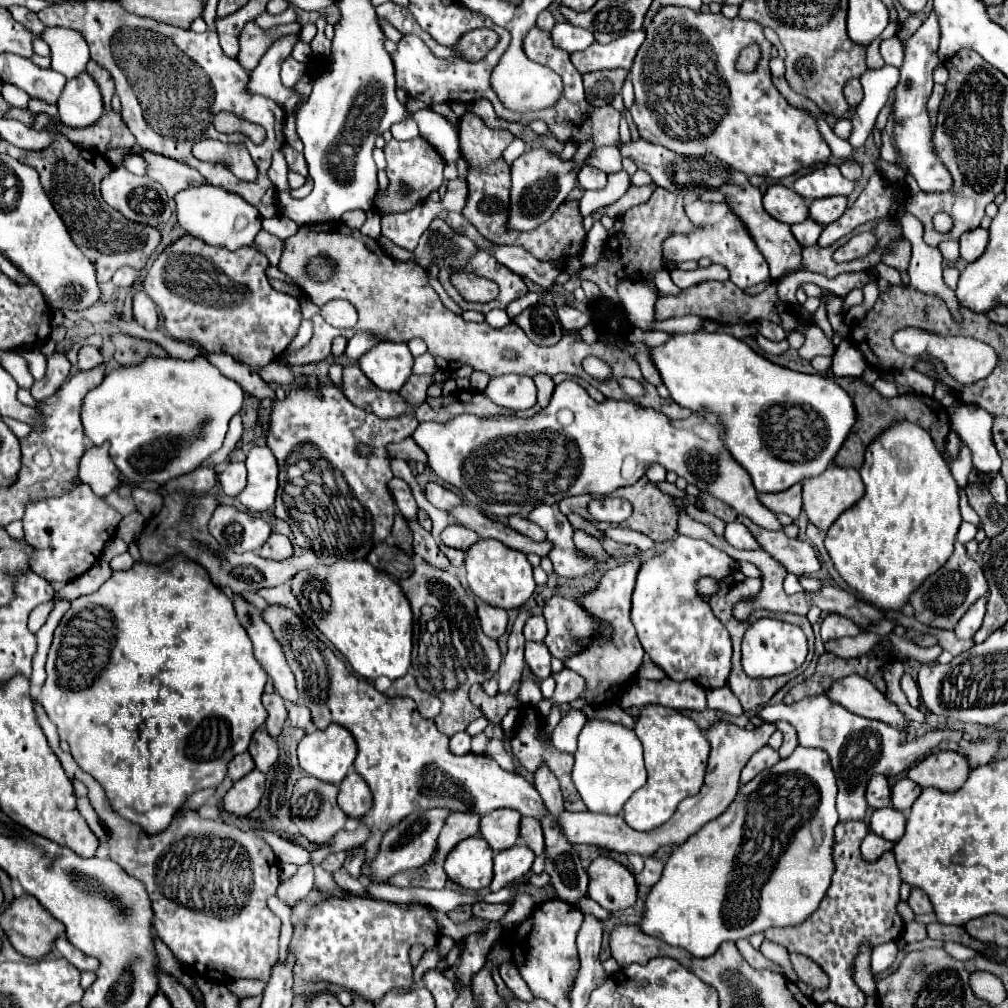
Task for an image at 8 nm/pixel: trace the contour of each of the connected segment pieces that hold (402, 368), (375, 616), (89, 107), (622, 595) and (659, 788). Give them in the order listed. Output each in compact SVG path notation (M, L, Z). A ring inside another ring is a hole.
M380 342L358 358L360 370L380 388L398 392L412 374L414 358L404 342Z
M340 560L330 566L318 564L310 570L298 572L290 580L290 588L292 594L298 598L304 614L342 652L342 656L350 662L356 674L374 682L380 676L388 676L390 680L396 680L408 672L410 654L412 654L412 610L400 584L390 574L376 570L366 560ZM320 588L330 596L328 610L320 608Z
M86 72L74 80L68 80L58 100L58 114L60 122L68 128L92 126L104 114L100 90Z
M638 550L638 554L628 558L624 564L604 572L598 586L576 600L598 624L610 626L608 636L602 638L602 636L594 634L592 640L588 642L588 646L582 652L564 660L566 668L584 676L586 690L580 694L580 698L586 704L604 704L604 700L614 700L616 694L626 688L626 684L632 680L632 676L642 666L644 648L642 648L642 644L636 636L634 624L630 620L630 598L632 598L632 590L634 590L634 576L636 576L636 572L642 564L640 554L642 552Z
M644 706L634 730L644 746L648 782L626 802L624 820L634 830L652 830L664 824L684 798L698 794L706 774L710 744L690 718L666 706Z

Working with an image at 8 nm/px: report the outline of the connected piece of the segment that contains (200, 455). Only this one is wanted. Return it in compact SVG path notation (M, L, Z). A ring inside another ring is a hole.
M148 358L142 366L120 366L106 374L102 384L90 390L82 400L80 418L84 434L94 446L110 442L110 458L128 480L166 484L172 478L196 470L212 452L220 450L228 422L240 412L242 402L244 390L234 380L222 376L206 358Z

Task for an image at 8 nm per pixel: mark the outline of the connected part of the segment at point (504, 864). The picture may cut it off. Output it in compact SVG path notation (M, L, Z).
M516 844L508 850L498 852L494 856L494 880L490 884L490 890L496 892L524 878L532 868L534 858L536 858L534 852L526 844Z

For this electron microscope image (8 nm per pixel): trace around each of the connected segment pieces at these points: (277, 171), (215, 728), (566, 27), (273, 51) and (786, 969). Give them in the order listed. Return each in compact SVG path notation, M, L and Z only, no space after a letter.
M278 150L274 154L274 160L272 160L270 168L268 168L268 178L278 190L288 190L288 182L286 182L286 174L284 174L284 154L282 154L282 150Z
M184 556L170 558L160 566L144 562L134 564L130 570L114 572L112 578L108 578L94 594L80 596L78 600L74 600L54 632L54 642L46 662L46 674L48 678L40 690L38 700L46 708L50 720L58 726L60 740L68 742L70 754L74 756L76 764L104 788L110 808L124 820L138 824L140 830L148 836L164 832L172 816L180 810L180 806L186 802L190 794L210 786L218 786L226 776L228 762L236 754L248 750L254 730L258 730L266 722L266 710L260 702L266 684L266 672L254 658L252 642L234 614L232 600L226 594L222 594L216 586L212 586L204 568L186 560Z
M558 22L552 28L552 40L556 46L566 48L566 52L576 52L588 48L594 42L594 34L570 22Z
M288 34L278 38L262 56L260 64L252 70L252 78L250 78L250 92L272 98L286 112L294 112L296 104L300 102L300 94L296 90L282 86L280 66L292 54L292 48L298 40L300 40L300 34Z
M764 940L762 946L760 946L760 952L762 952L768 960L772 960L774 964L778 964L788 980L798 982L798 976L796 976L792 964L790 964L790 954L784 946L780 946L780 944L776 944L776 942L770 942L770 940Z

